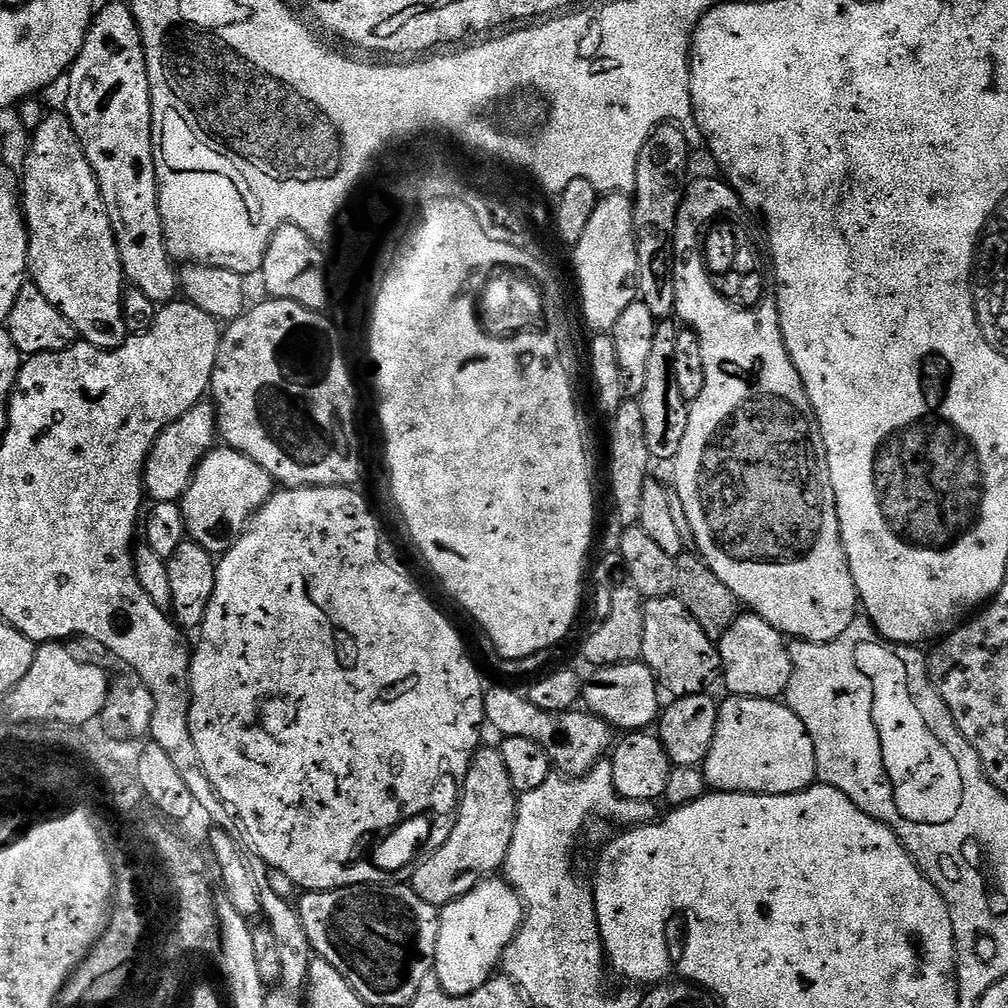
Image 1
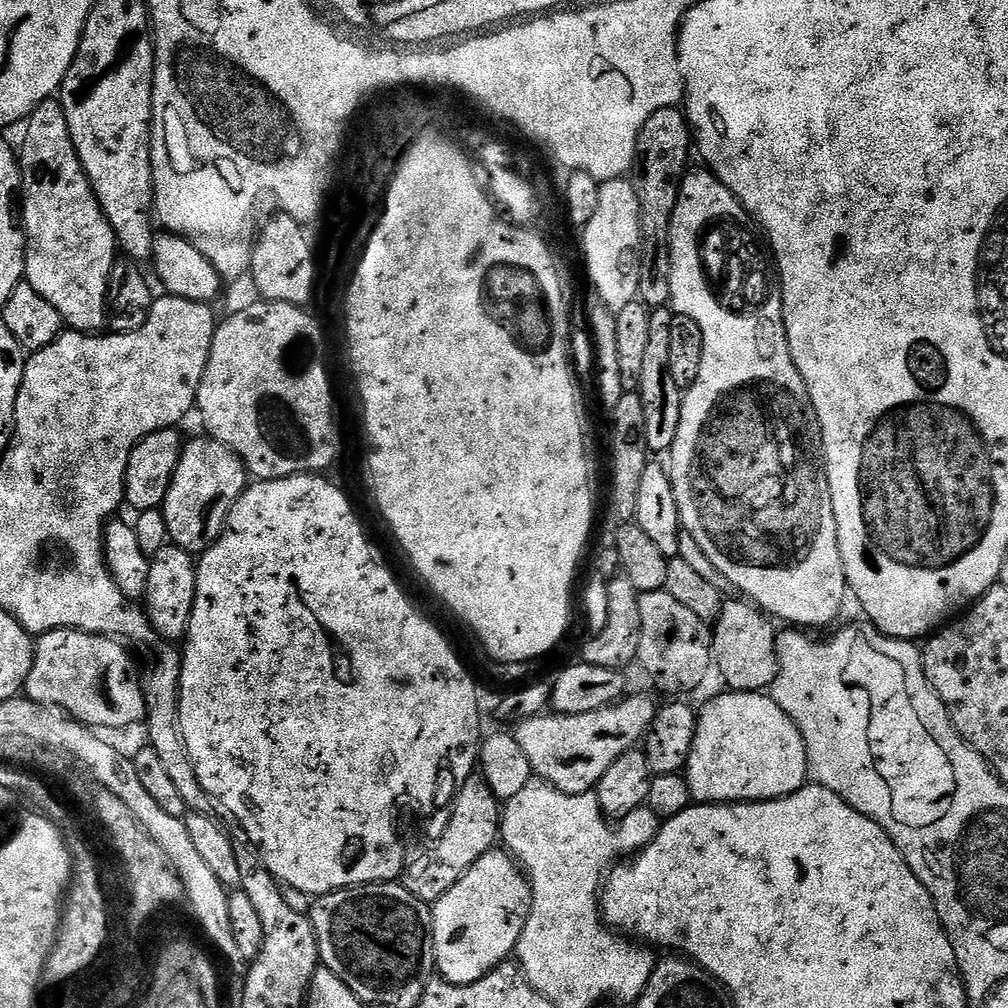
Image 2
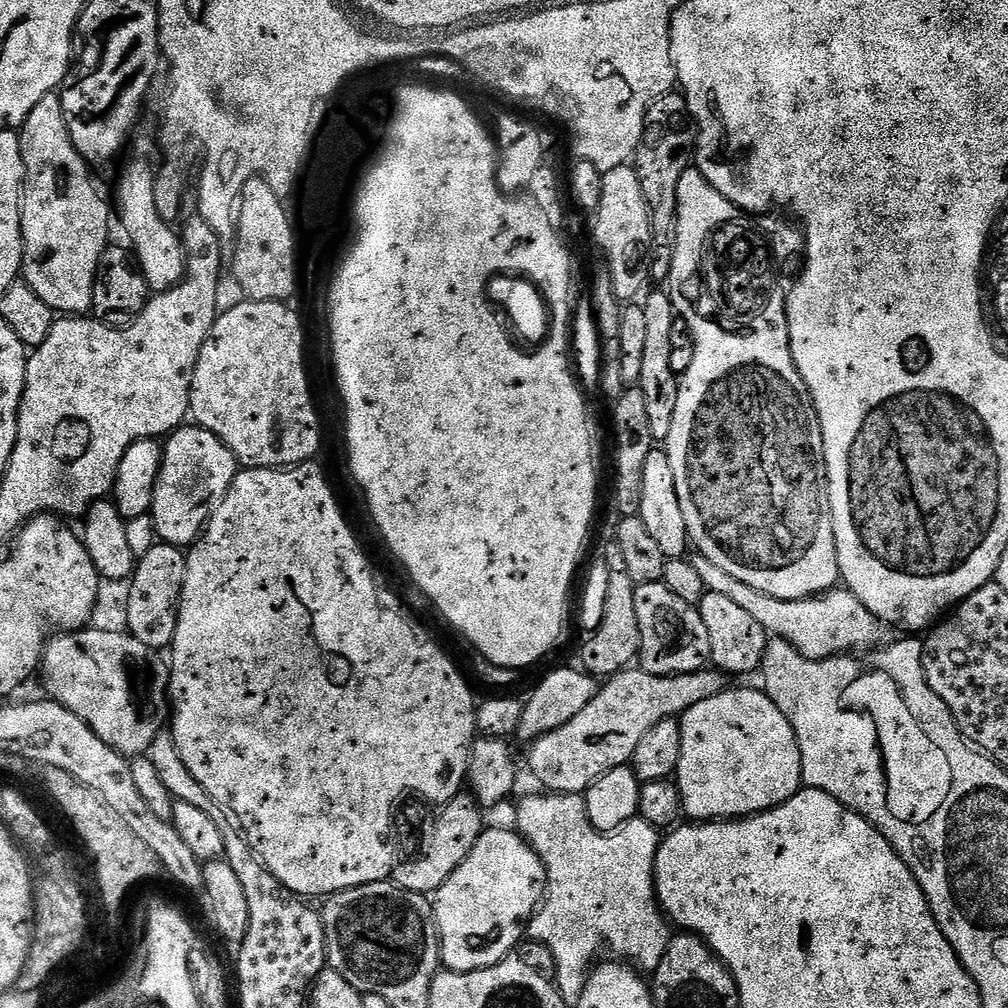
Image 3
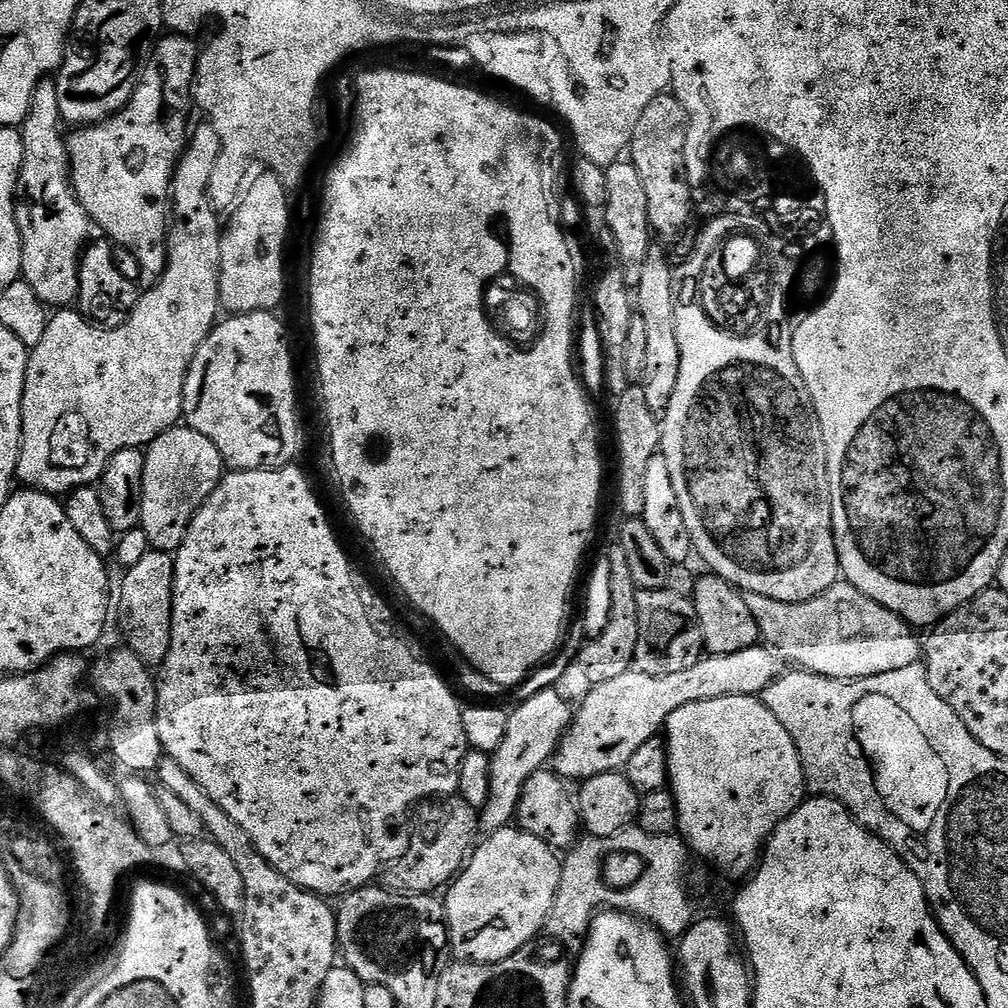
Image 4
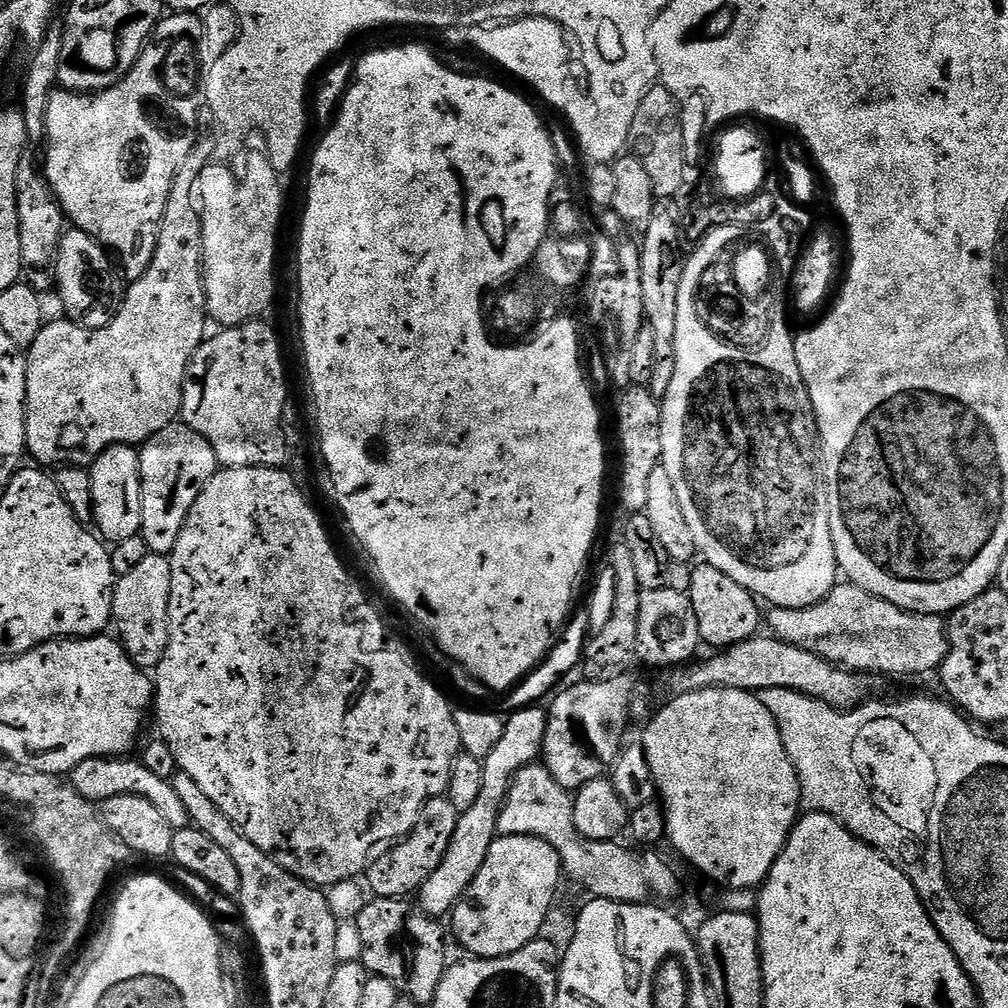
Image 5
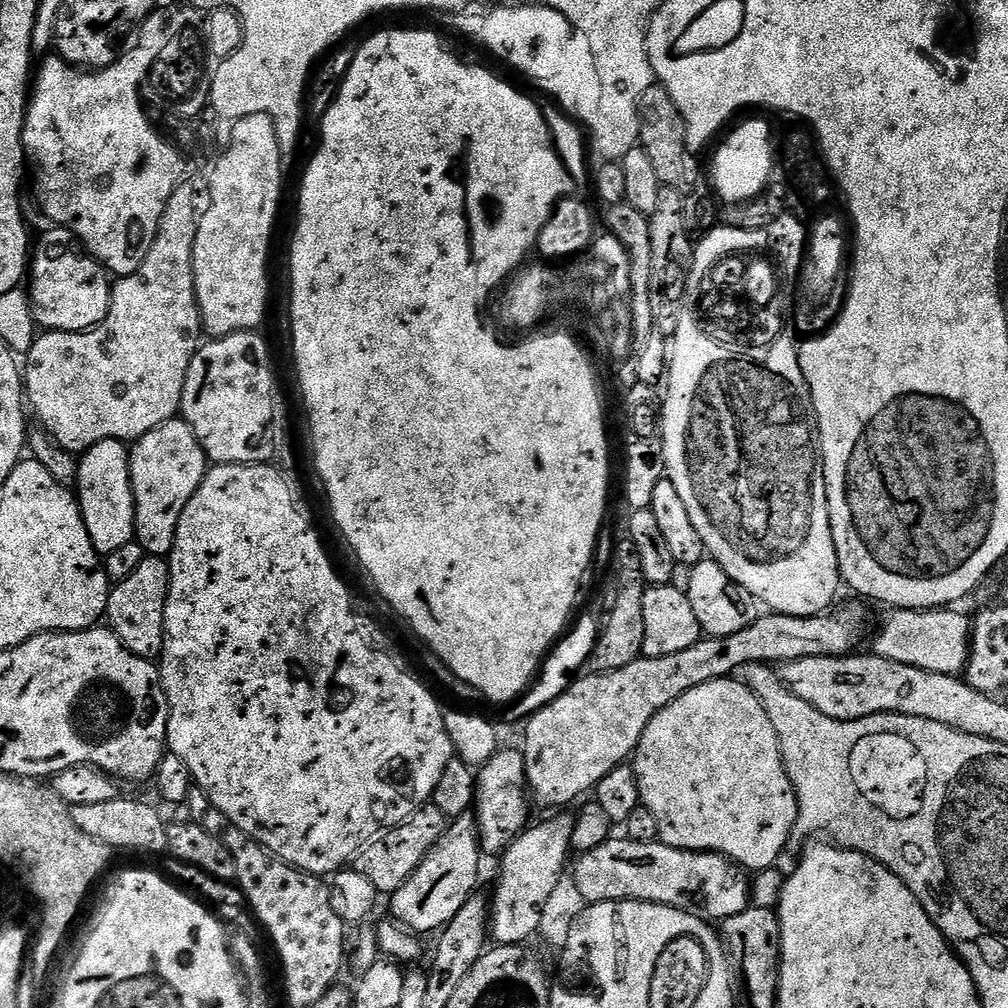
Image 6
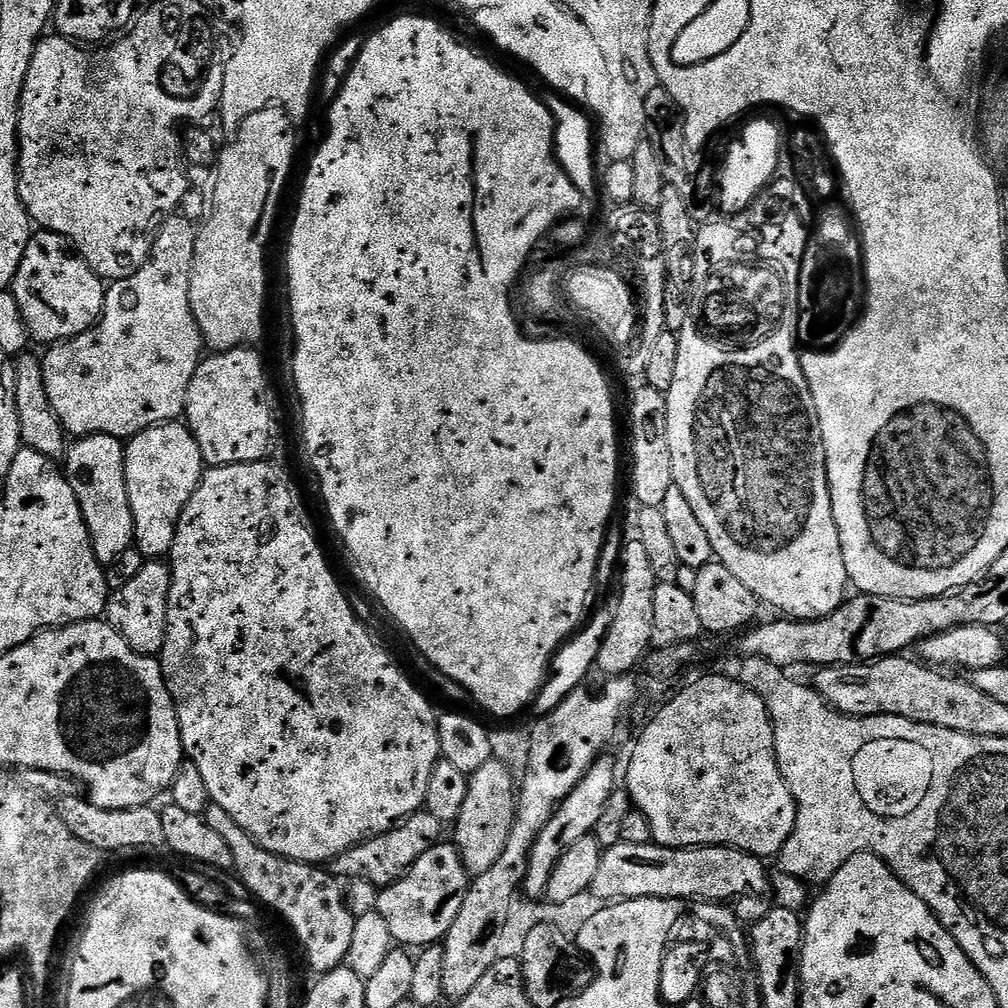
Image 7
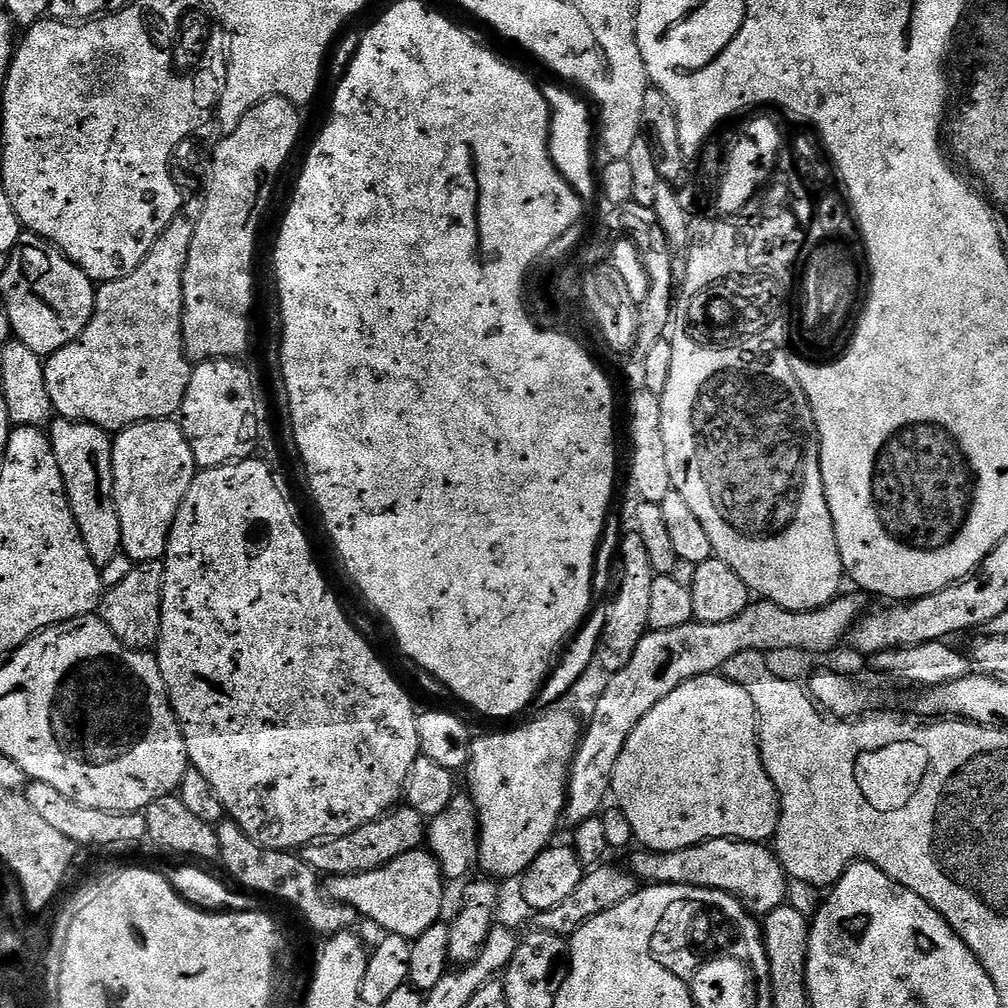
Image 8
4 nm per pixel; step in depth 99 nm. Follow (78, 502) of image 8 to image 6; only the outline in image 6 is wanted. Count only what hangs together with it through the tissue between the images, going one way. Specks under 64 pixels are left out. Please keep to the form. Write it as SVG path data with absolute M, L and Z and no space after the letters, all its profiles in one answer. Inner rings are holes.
M103 440L86 449L78 460L74 491L80 502L80 513L86 522L90 542L94 542L94 550L101 557L114 554L114 550L136 539L136 499L132 493L129 455L130 448L125 441Z

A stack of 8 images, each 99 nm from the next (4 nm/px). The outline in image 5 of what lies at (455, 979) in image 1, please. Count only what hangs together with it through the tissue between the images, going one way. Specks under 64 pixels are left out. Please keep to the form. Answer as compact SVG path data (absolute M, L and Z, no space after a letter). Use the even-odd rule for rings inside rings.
M497 836L486 854L486 862L477 876L470 882L468 889L450 913L452 928L456 931L456 940L472 958L498 958L522 950L522 946L537 939L548 920L548 911L556 900L556 887L562 881L560 855L546 842L533 836Z

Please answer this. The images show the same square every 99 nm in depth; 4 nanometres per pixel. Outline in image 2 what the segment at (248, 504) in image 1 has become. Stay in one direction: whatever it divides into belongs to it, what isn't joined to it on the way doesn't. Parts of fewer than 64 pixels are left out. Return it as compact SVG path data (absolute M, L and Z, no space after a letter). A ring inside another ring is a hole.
M203 439L185 443L162 505L169 541L193 554L203 554L223 534L232 507L250 483L250 473L234 450L217 440Z

